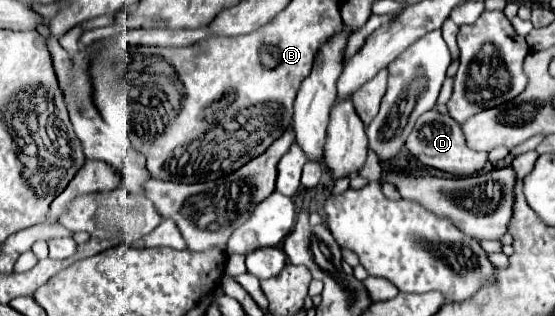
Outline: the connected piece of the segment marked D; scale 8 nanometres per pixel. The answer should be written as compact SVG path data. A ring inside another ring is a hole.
M431 109L427 113L423 113L411 135L407 137L407 143L405 147L427 167L433 167L433 169L439 169L443 173L451 173L451 175L457 175L457 177L469 177L469 175L475 175L483 169L485 161L487 161L487 153L481 153L481 151L473 151L465 145L465 137L463 137L463 131L459 127L457 121L453 121L449 115L441 115L439 111Z

